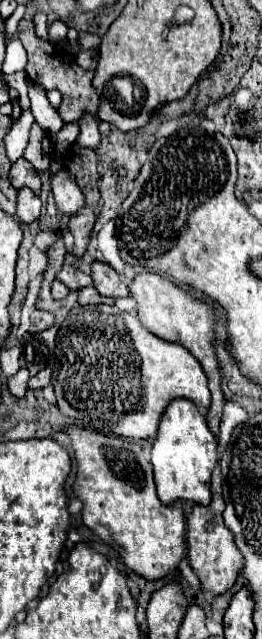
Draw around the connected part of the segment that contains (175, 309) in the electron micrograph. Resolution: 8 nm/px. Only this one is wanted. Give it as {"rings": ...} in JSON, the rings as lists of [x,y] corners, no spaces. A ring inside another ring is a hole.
{"rings":[[[141,272],[137,274],[131,282],[129,282],[129,292],[137,302],[137,316],[143,328],[147,328],[149,332],[157,334],[159,338],[165,338],[169,342],[177,342],[181,346],[185,346],[203,366],[207,378],[209,378],[209,390],[213,396],[211,408],[207,412],[207,422],[213,430],[213,434],[219,434],[219,422],[221,422],[221,412],[223,412],[223,392],[221,392],[221,376],[219,376],[219,362],[215,356],[215,348],[211,344],[213,338],[213,328],[221,322],[219,314],[203,300],[197,300],[193,296],[189,296],[187,292],[183,292],[181,288],[177,288],[175,284],[171,284],[169,280],[161,278],[159,274],[149,274],[149,272]]]}

